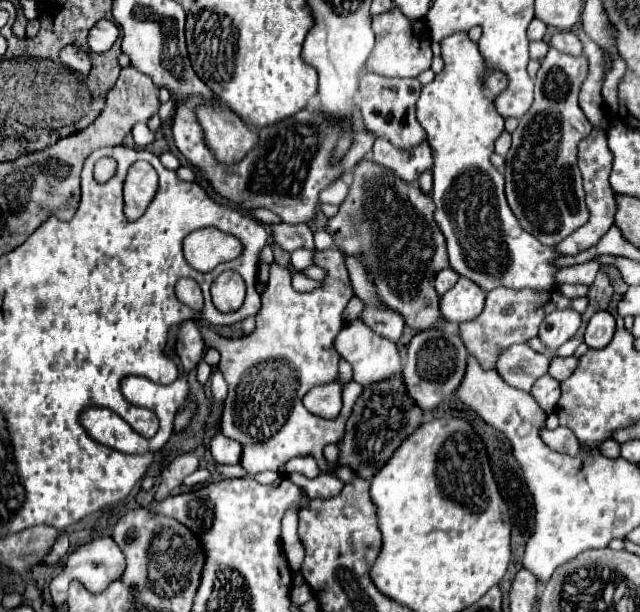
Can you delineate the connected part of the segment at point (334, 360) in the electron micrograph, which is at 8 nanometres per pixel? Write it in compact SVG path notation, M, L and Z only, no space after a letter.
M339 249L319 251L317 265L325 267L329 275L323 281L323 287L311 293L295 291L291 287L291 271L279 263L271 265L269 283L263 293L263 307L251 335L225 339L207 327L199 327L207 345L219 349L219 371L229 387L221 427L229 427L231 433L237 435L237 441L243 445L243 467L251 475L267 469L279 471L289 459L303 455L314 457L321 471L331 473L339 467L337 461L329 464L325 460L323 447L341 441L345 421L349 419L363 387L355 381L345 385L343 409L339 417L331 421L309 413L301 399L309 389L337 379L341 355L333 347L333 341L343 327L343 309L353 297L353 287Z

